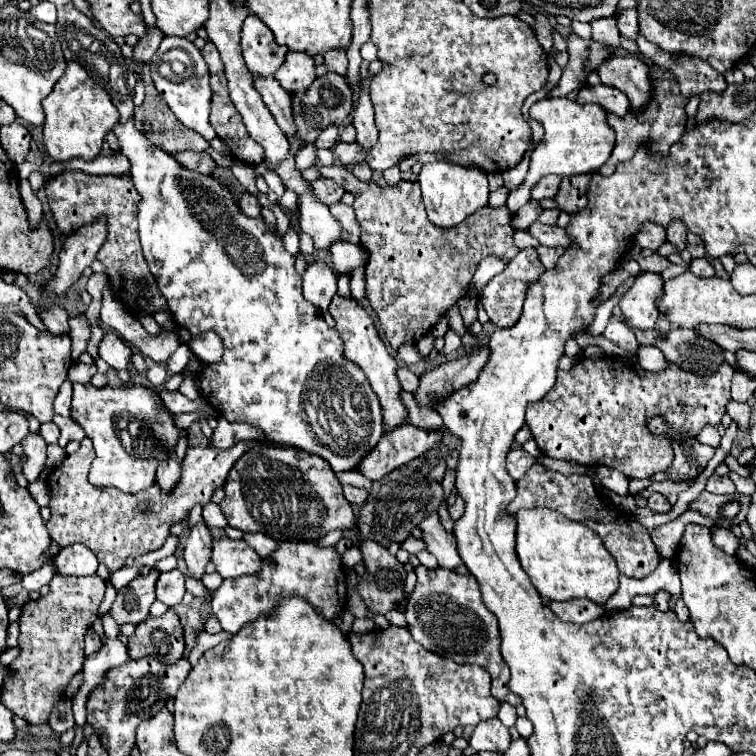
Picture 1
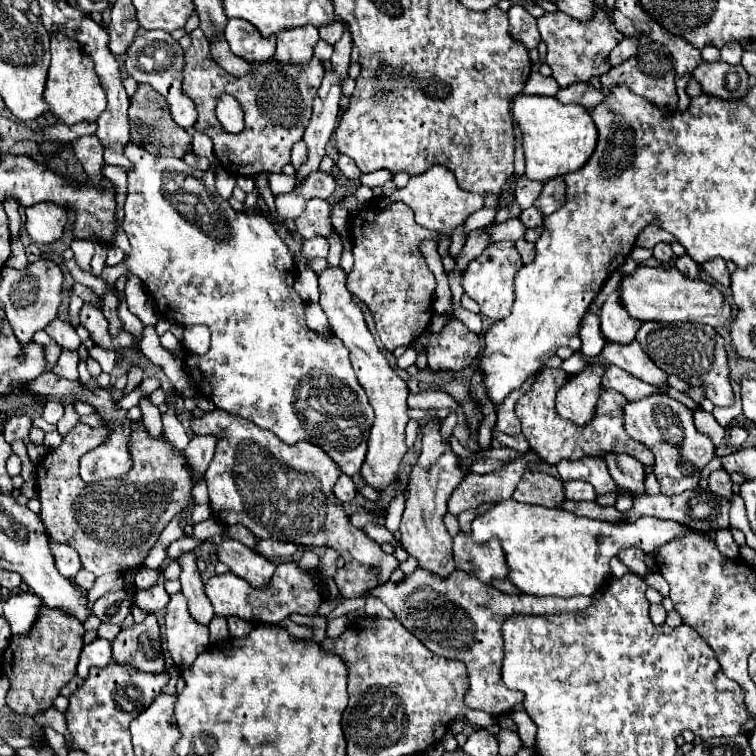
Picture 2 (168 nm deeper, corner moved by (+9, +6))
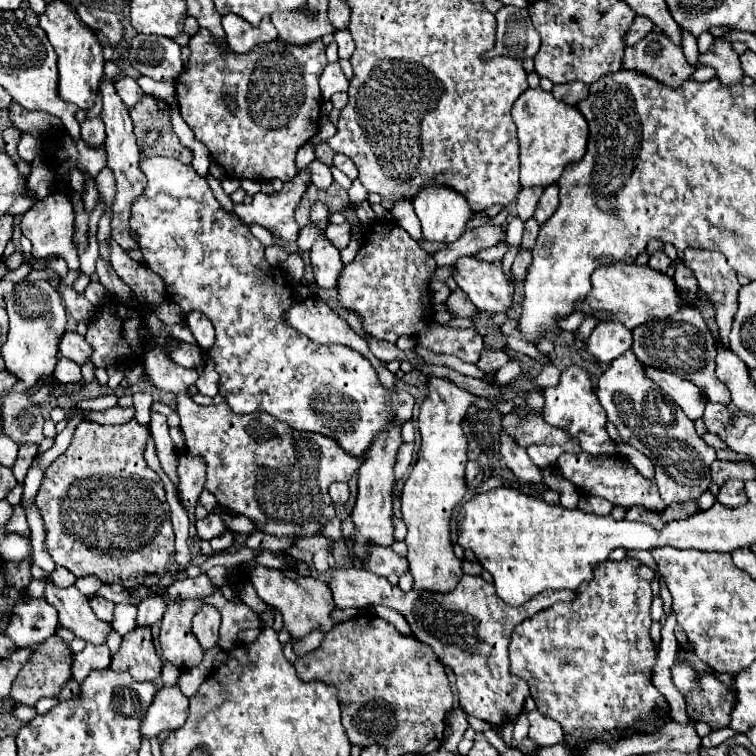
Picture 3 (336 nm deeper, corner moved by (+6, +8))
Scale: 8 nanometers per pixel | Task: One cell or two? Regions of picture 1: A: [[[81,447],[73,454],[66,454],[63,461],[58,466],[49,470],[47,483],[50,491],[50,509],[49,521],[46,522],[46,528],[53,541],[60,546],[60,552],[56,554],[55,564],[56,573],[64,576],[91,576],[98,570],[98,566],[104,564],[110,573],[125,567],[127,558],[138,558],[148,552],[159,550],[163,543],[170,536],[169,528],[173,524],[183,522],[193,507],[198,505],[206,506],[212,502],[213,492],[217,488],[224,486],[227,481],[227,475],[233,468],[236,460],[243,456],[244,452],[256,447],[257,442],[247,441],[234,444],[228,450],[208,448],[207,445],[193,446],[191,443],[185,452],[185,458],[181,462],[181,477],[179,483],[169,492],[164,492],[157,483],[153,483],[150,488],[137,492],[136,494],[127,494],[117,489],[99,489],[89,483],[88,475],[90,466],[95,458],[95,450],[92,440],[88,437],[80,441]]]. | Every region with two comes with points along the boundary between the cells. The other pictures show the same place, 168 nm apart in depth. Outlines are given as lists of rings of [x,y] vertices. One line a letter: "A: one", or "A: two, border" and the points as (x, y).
A: two, border (60, 549), (72, 543), (83, 543), (94, 554), (99, 563)

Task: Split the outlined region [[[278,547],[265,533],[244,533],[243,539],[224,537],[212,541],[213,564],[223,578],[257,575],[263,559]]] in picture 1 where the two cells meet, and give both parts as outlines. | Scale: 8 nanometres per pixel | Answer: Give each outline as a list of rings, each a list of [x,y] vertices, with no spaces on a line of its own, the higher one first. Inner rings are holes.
[[[244,533],[242,540],[254,547],[257,553],[262,555],[262,559],[268,557],[278,547],[278,542],[265,533]]]
[[[224,537],[212,541],[213,564],[223,578],[257,575],[262,568],[262,555],[245,540]]]

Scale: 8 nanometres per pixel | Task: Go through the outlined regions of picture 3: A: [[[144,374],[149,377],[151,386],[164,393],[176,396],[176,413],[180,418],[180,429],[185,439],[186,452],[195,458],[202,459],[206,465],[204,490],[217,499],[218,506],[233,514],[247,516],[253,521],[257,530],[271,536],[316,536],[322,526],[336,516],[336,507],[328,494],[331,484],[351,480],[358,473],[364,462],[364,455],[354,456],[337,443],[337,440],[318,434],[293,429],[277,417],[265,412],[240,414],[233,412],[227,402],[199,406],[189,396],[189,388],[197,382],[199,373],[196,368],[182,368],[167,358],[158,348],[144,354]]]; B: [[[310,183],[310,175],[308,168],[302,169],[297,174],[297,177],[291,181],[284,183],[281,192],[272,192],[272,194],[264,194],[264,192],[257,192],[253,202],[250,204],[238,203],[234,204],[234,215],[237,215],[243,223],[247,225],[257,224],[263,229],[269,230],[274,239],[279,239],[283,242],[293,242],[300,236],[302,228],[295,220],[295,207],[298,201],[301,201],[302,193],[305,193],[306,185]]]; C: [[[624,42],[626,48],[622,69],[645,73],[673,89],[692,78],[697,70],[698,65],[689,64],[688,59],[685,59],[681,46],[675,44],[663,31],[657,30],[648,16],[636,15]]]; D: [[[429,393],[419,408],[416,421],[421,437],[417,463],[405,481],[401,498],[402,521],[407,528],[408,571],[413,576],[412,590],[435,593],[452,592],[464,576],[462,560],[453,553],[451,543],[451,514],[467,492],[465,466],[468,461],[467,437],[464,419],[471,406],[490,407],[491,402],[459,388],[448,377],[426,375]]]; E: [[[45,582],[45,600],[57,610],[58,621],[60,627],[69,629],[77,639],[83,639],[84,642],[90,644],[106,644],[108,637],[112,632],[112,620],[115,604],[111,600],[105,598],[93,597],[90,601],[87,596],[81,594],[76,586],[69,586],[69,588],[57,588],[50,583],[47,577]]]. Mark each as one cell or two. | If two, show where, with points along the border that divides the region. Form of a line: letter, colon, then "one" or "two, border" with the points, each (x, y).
A: one
B: one
C: two, border (656, 29), (651, 30), (634, 43), (626, 45)
D: one
E: two, border (90, 601), (88, 606), (100, 619), (111, 621)

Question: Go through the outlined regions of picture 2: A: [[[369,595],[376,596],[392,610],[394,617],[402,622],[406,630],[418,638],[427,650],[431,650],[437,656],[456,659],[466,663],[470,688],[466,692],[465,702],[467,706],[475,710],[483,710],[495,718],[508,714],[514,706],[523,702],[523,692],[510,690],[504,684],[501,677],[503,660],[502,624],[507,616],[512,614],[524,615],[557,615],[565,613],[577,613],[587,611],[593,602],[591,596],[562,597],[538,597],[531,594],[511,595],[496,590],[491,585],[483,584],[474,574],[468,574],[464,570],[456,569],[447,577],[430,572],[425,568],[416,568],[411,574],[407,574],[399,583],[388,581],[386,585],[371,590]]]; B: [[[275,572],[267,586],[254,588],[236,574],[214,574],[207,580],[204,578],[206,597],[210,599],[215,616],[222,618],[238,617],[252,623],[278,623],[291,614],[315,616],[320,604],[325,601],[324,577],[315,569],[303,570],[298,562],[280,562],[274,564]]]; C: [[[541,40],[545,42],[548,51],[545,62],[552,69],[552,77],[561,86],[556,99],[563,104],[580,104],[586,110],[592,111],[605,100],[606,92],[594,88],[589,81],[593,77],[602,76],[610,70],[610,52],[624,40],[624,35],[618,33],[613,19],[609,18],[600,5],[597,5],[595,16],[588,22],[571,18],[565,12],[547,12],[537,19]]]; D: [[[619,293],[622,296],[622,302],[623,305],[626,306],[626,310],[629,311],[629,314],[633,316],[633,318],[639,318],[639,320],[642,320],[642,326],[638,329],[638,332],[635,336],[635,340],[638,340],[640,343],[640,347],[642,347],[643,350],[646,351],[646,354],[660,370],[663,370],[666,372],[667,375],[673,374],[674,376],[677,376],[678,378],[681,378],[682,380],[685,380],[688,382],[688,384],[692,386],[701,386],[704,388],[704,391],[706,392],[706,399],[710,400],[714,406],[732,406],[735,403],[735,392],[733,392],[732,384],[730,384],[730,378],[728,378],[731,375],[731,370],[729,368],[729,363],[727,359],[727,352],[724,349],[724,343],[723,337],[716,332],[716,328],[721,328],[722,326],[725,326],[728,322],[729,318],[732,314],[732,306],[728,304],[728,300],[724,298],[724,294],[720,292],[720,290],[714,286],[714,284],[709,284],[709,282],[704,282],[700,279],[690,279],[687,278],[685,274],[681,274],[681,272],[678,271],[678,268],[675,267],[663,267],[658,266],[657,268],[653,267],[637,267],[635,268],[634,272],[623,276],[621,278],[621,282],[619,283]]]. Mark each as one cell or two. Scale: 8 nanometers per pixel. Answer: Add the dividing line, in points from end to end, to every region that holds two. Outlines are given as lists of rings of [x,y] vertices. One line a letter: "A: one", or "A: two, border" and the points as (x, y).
A: one
B: one
C: two, border (588, 82), (576, 81), (561, 88)
D: two, border (643, 323), (646, 320), (661, 323), (692, 321), (715, 329)

